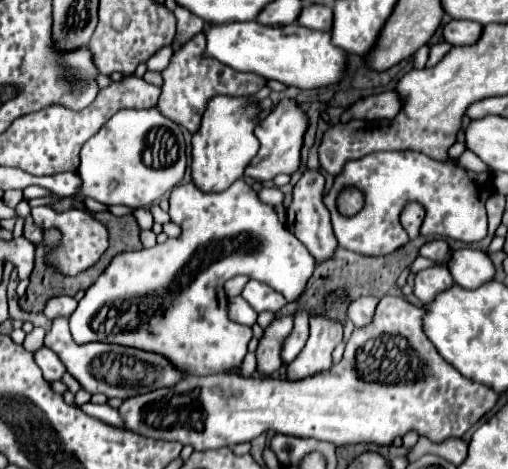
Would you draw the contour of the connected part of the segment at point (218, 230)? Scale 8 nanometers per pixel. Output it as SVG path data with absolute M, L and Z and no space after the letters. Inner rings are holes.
M242 178L236 180L228 190L210 194L198 190L194 184L176 186L170 194L170 216L172 221L180 224L182 234L178 238L166 240L164 244L156 244L154 248L148 250L118 254L108 264L104 274L94 282L94 286L86 290L86 296L78 302L78 308L72 312L70 316L72 338L74 342L98 340L146 352L156 352L162 354L168 362L172 362L174 368L178 368L186 376L210 376L230 372L242 364L248 342L252 340L252 330L248 326L228 320L224 282L238 274L248 276L250 282L244 286L242 298L258 314L278 312L286 304L286 300L294 302L302 294L314 272L314 258L308 254L302 242L294 234L290 234L290 230L286 230L286 226L278 220L274 208L262 204L256 192ZM182 274L184 282L180 280L180 284L174 284L174 280L182 278ZM262 276L268 278L266 280L268 286L262 284ZM146 296L150 296L150 302L140 300Z

